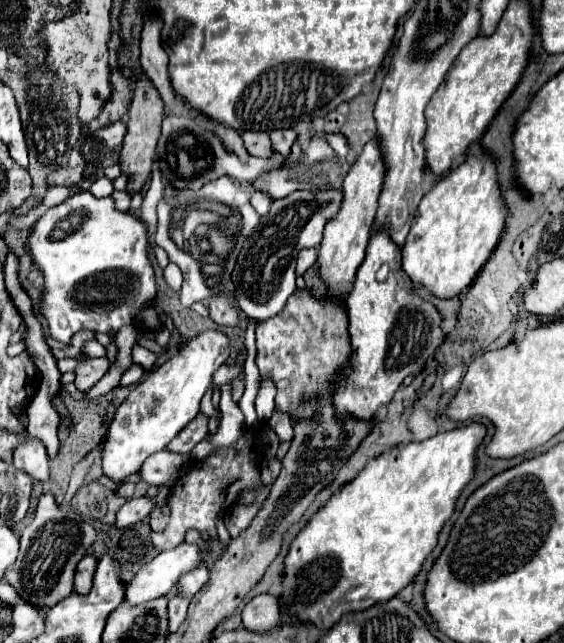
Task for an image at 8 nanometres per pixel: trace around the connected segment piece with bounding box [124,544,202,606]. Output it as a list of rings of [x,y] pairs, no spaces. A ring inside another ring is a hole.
[[[180,544],[160,552],[152,562],[144,564],[130,582],[124,584],[124,602],[136,606],[166,596],[178,584],[178,578],[202,562],[196,544]]]

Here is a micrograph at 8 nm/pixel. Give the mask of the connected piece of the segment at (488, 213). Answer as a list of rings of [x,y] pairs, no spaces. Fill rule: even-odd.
[[[490,154],[468,156],[464,164],[440,178],[422,198],[410,234],[402,248],[402,270],[414,286],[430,290],[436,298],[462,294],[496,248],[508,218]]]

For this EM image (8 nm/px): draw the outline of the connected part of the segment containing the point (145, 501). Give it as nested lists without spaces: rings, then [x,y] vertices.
[[[162,486],[160,488],[160,494],[156,498],[146,498],[146,496],[140,496],[140,498],[132,498],[128,500],[116,514],[116,528],[120,530],[126,530],[130,526],[134,526],[136,522],[140,522],[142,518],[146,518],[150,514],[150,510],[154,506],[166,506],[168,502],[168,486]]]

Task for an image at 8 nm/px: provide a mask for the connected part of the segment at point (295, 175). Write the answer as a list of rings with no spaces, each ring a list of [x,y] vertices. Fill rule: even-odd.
[[[310,134],[300,136],[296,144],[292,146],[290,156],[284,160],[280,170],[272,170],[268,174],[262,174],[262,178],[256,178],[252,186],[268,196],[282,198],[288,196],[294,190],[328,190],[328,188],[340,188],[344,176],[348,174],[348,142],[342,134]]]

